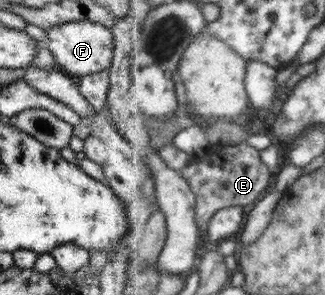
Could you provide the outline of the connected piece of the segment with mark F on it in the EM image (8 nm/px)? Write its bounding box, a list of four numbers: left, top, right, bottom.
[42,21,114,77]

